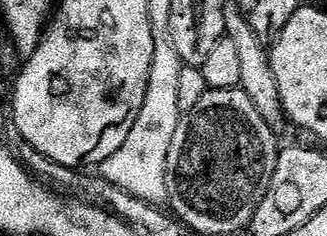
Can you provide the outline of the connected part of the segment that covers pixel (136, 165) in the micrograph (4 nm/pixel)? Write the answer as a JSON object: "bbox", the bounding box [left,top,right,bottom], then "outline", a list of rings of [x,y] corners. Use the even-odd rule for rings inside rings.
{"bbox":[98,37,182,205],"outline":[[[167,37],[157,38],[154,61],[150,65],[150,81],[146,89],[146,97],[142,101],[142,109],[136,115],[126,141],[122,141],[122,149],[118,149],[118,153],[111,155],[98,167],[99,178],[126,189],[126,193],[147,203],[157,205],[168,203],[164,174],[166,157],[170,153],[170,141],[174,137],[174,129],[178,129],[182,114],[178,105],[178,73],[181,66],[174,45]]]}

